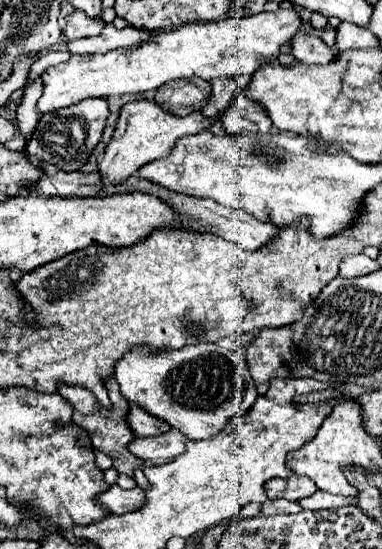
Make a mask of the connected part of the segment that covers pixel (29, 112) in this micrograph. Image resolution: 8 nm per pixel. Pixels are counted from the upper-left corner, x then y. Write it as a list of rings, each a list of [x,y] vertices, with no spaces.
[[[37,78],[29,88],[25,88],[23,100],[17,106],[17,128],[19,132],[25,136],[25,144],[29,142],[37,122],[39,122],[39,110],[37,110],[37,100],[43,92],[43,82],[41,78]]]

